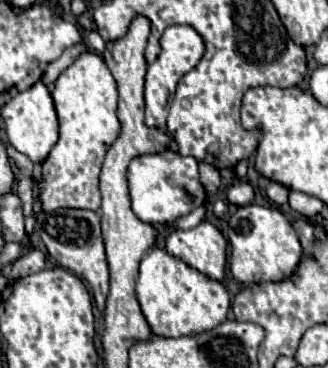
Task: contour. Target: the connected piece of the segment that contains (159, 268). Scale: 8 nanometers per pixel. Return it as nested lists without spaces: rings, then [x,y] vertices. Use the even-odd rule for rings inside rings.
[[[153,247],[141,259],[135,293],[151,331],[161,337],[203,333],[223,323],[229,311],[229,293],[219,281],[209,279],[161,247]]]

